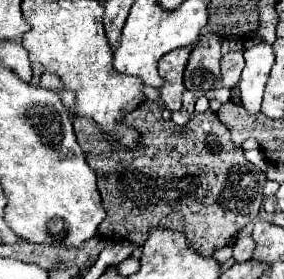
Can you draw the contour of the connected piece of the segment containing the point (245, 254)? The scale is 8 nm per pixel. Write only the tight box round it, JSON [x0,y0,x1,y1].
[233,237,255,261]

